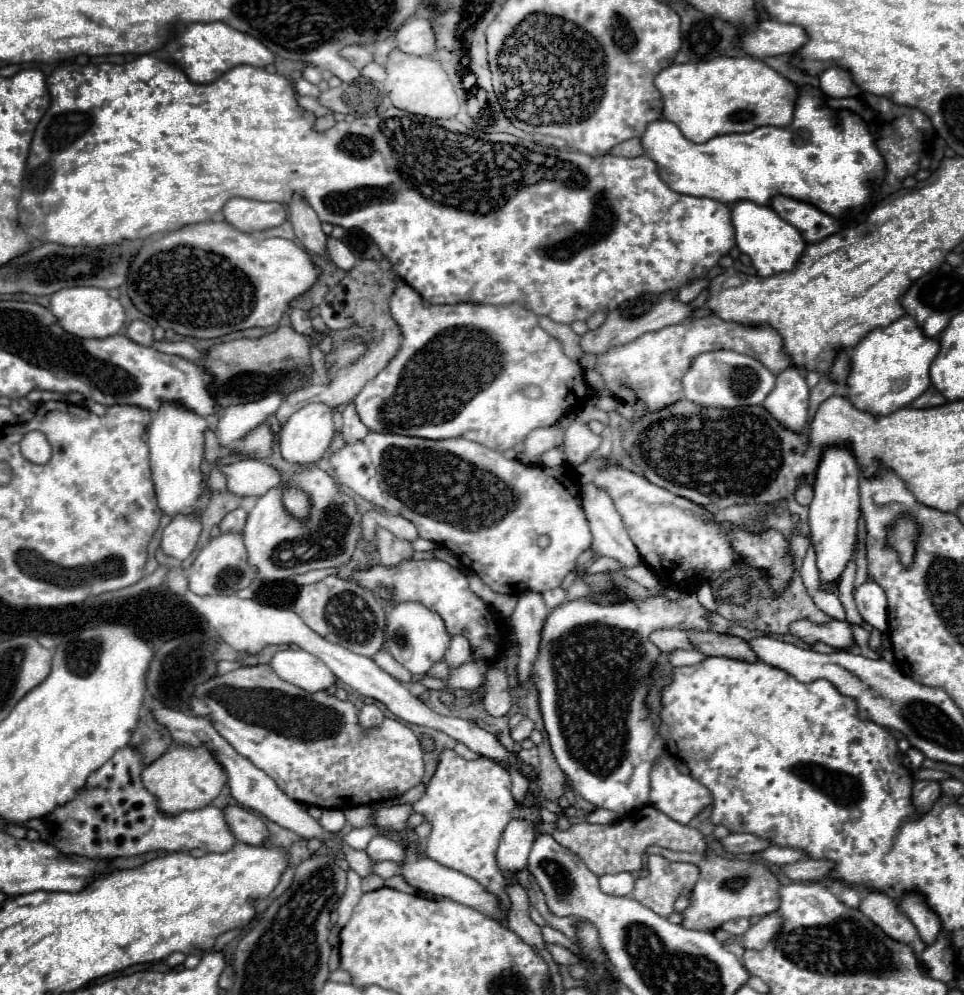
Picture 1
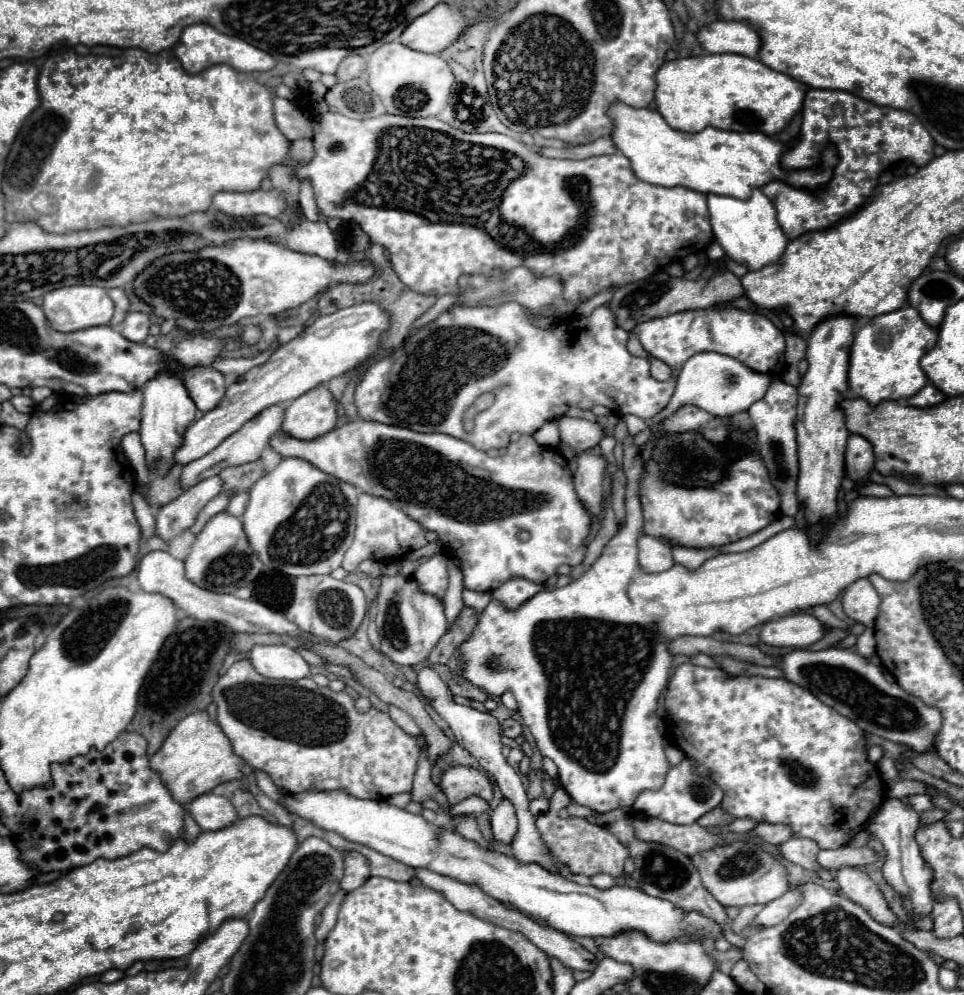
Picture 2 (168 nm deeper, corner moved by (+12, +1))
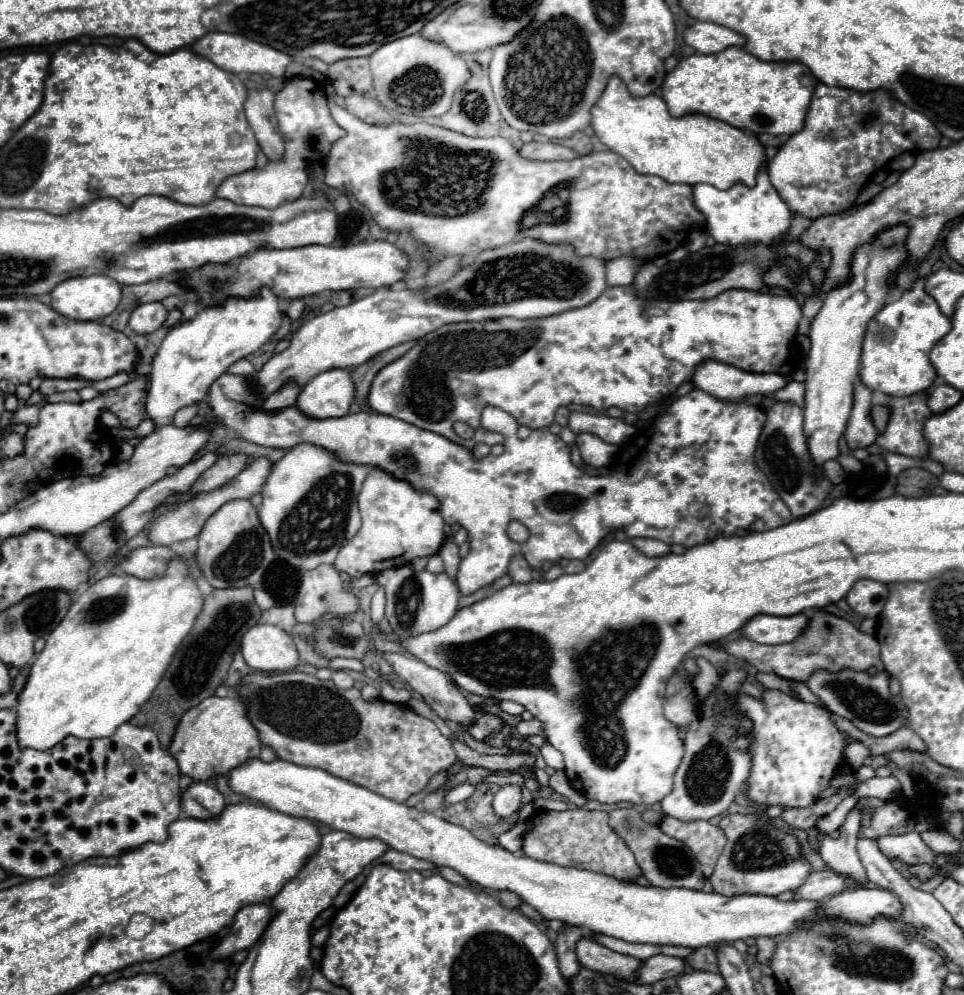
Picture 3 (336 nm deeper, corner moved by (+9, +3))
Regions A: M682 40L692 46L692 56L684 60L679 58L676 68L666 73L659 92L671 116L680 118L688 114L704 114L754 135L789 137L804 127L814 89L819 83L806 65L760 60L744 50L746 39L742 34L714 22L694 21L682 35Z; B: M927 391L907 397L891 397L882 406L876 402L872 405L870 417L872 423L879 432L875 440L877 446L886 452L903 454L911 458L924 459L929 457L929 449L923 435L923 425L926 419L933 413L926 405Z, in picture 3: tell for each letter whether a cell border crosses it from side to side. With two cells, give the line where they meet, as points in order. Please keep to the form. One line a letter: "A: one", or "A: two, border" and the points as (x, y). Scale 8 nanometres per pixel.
A: two, border (742, 47), (740, 45), (729, 45), (715, 53), (692, 52)
B: two, border (886, 403), (889, 408), (888, 420), (884, 431), (879, 434)

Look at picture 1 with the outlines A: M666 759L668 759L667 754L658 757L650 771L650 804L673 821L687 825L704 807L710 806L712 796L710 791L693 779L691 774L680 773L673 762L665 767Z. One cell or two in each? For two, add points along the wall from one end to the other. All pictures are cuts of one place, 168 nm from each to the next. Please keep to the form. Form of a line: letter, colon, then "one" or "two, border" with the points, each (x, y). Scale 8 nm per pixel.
A: one

